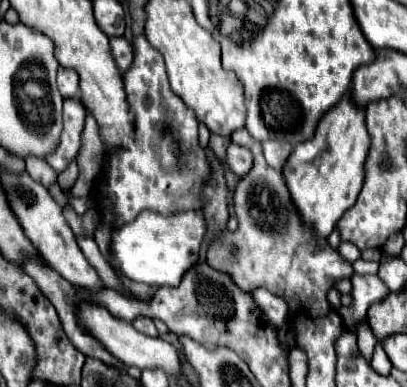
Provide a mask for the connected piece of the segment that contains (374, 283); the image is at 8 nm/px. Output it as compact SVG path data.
M352 274L352 298L354 304L350 308L340 308L346 326L350 326L356 320L362 320L366 316L366 310L374 302L382 302L388 296L388 286L380 280L380 276L360 276Z

